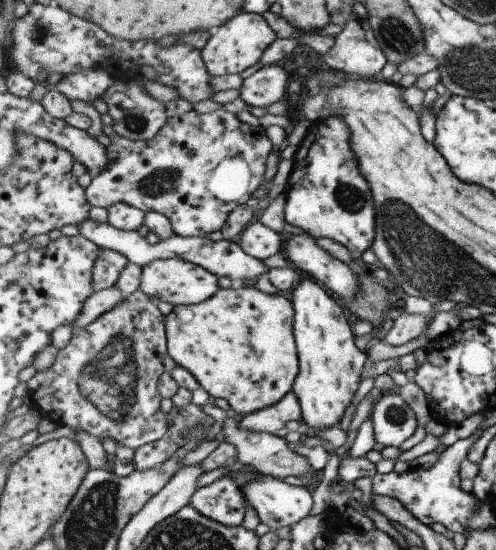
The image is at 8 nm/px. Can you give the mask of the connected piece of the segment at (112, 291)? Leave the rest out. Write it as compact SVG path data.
M117 286L104 289L99 292L92 292L92 297L86 301L82 315L76 319L73 327L88 327L90 323L94 323L100 319L102 315L106 315L108 311L116 309L120 303L124 303L128 297L124 295Z

